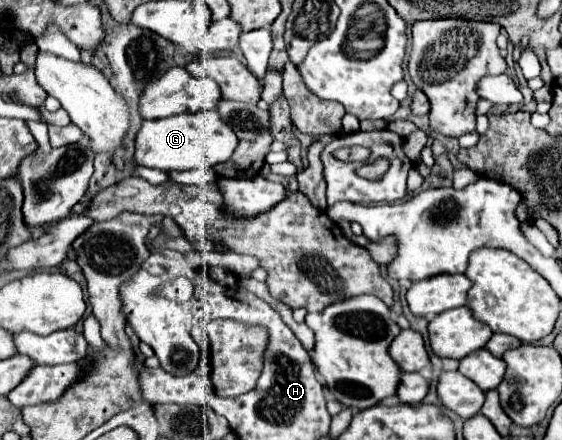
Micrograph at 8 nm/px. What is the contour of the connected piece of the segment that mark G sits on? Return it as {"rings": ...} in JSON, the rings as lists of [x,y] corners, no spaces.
{"rings":[[[217,110],[209,112],[185,112],[163,120],[143,120],[135,138],[135,162],[147,168],[169,170],[191,170],[191,168],[213,168],[215,164],[227,162],[237,148],[237,136],[227,126]]]}

